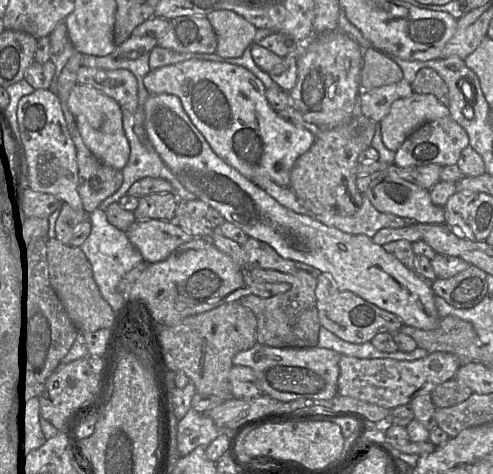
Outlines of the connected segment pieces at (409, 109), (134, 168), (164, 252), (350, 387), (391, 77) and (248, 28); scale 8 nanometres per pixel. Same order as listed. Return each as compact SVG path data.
M413 93L398 99L379 123L383 143L387 149L396 152L407 137L422 125L448 116L448 107L432 94Z
M123 112L123 129L130 145L130 155L126 166L122 169L123 183L120 188L107 199L99 208L106 211L113 203L127 195L131 185L144 177L163 178L173 186L173 193L180 201L195 200L196 196L189 192L179 182L163 162L157 152L146 142L143 142L133 131L134 115Z
M158 219L136 220L126 231L131 244L140 252L143 261L155 263L166 259L180 245L188 242L193 237L184 231L174 221L163 221Z
M443 351L431 352L423 358L412 361L390 358L362 359L341 355L337 395L348 396L393 409L410 403L419 395L430 394L439 384L455 378L461 364L462 362L457 355Z
M373 47L364 49L360 75L361 92L392 85L403 78L400 66L390 56Z
M220 9L206 16L216 33L216 53L220 57L240 57L254 43L257 28L236 12Z

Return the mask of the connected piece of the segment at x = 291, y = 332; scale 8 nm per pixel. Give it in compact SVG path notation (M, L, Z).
M249 268L249 275L257 282L288 283L290 285L288 291L269 298L250 294L238 300L241 305L250 309L256 316L256 342L275 348L317 346L321 324L316 306L316 276L304 270L283 273L262 268Z

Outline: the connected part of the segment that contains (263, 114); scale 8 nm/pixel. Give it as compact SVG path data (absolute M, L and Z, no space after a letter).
M189 59L150 70L143 81L150 94L178 96L212 150L253 182L256 178L269 178L280 186L289 187L295 162L316 140L310 129L295 126L278 115L266 99L263 82L243 66Z

